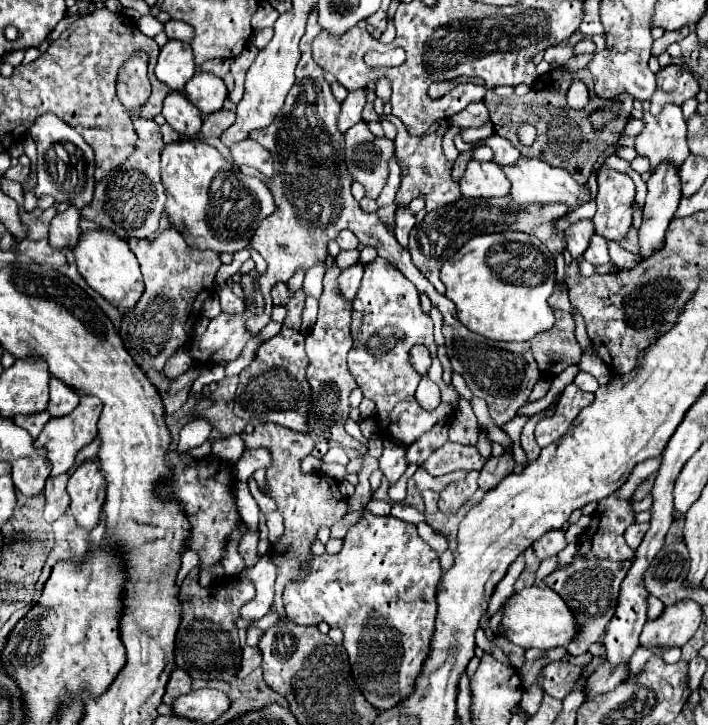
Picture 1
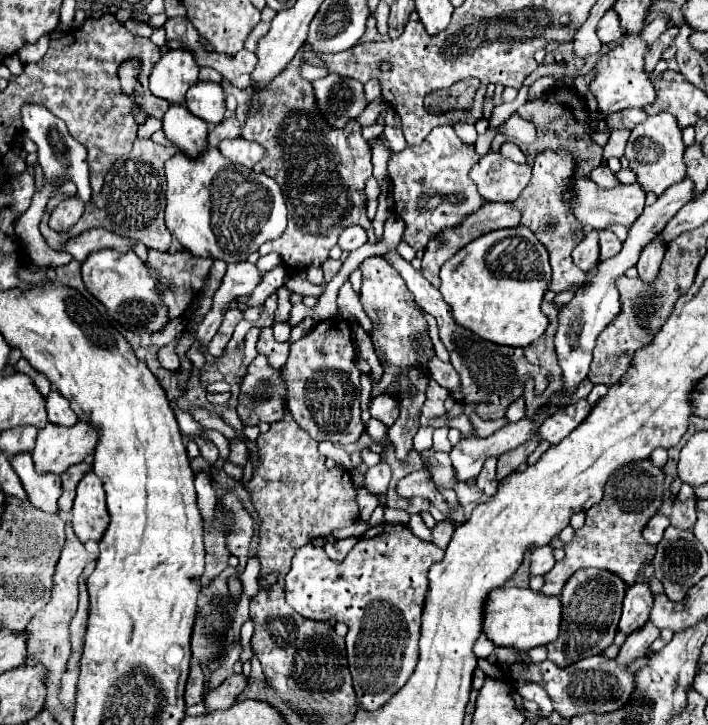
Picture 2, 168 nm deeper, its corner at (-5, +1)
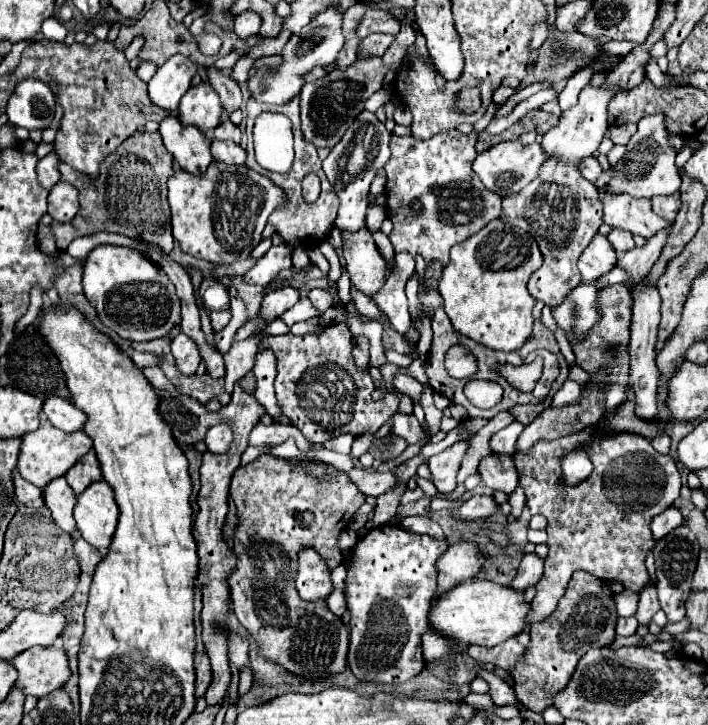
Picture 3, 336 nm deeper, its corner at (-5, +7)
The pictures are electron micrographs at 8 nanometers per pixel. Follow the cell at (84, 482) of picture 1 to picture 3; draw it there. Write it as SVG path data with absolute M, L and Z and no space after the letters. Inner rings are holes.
M101 480L93 482L83 494L77 498L75 506L75 522L81 536L95 548L107 550L115 528L117 528L119 508L113 496L113 488Z

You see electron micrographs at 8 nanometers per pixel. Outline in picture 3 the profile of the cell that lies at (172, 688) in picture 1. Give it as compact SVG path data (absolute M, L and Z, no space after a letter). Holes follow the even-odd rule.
M195 654L195 670L197 670L197 682L195 682L195 696L201 698L205 694L205 690L211 684L213 672L211 672L211 664L209 664L209 656L207 654Z

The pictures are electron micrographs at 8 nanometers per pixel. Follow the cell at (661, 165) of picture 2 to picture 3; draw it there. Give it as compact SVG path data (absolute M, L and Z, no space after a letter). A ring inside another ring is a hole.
M645 116L639 124L639 130L631 136L627 144L625 156L613 166L613 178L605 186L607 192L615 194L629 194L633 198L647 198L651 200L653 196L667 196L679 190L681 186L681 176L679 170L675 168L675 152L669 146L669 132L665 130L665 120L663 116Z

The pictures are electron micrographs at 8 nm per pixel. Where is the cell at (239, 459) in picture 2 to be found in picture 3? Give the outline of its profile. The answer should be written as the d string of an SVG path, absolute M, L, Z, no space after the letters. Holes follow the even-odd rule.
M215 424L213 428L209 428L207 438L205 438L205 444L207 444L209 452L223 454L229 448L231 440L233 440L233 434L229 432L229 428L225 424Z

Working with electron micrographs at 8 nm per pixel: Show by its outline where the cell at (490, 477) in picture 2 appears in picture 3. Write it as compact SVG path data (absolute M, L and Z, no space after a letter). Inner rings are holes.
M491 454L483 458L479 466L479 474L483 476L483 482L491 490L501 490L505 494L513 494L517 488L517 468L513 464L511 456L505 454Z

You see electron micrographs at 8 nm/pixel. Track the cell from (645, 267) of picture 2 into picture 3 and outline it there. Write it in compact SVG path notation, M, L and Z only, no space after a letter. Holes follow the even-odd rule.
M639 282L633 286L633 320L631 320L631 340L629 340L629 386L635 394L635 412L641 420L657 420L657 328L659 328L659 292L655 286L645 286Z

